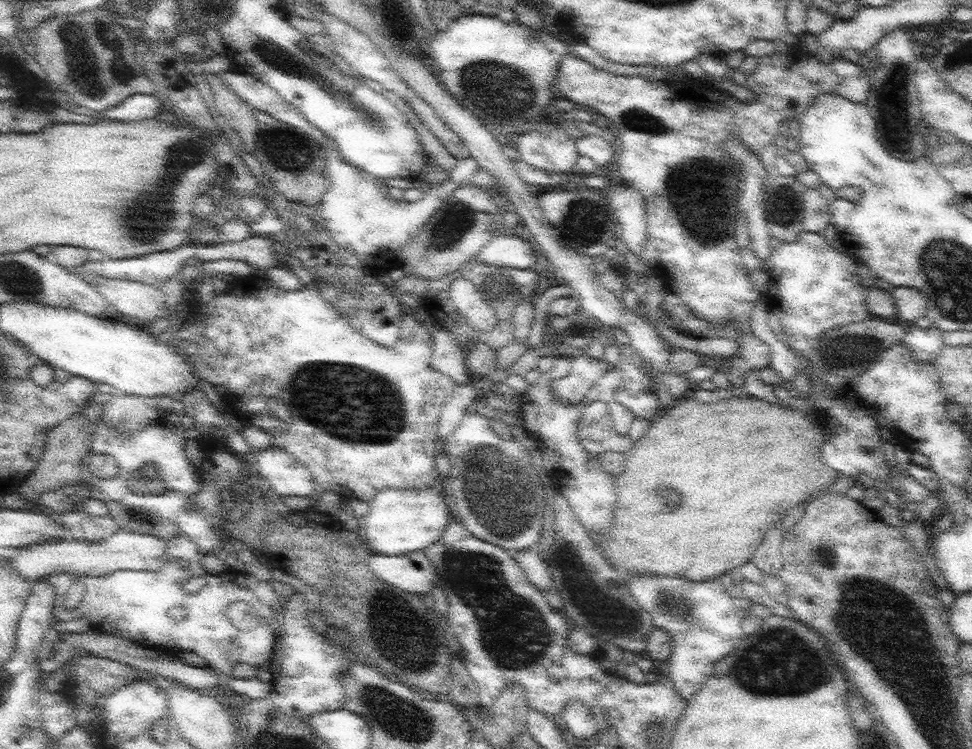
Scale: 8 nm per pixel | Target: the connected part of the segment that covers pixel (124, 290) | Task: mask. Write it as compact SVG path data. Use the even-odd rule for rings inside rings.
M97 276L90 284L94 285L122 316L128 314L140 320L157 320L157 318L170 318L172 315L165 305L165 294L157 285L130 279L110 280L103 276Z

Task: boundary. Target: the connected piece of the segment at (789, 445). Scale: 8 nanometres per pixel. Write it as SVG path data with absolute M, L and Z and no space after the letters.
M687 395L682 404L662 411L660 415L650 421L650 429L640 440L634 442L632 449L626 454L627 463L622 474L613 475L614 484L616 484L615 491L618 496L616 510L614 510L614 524L612 524L610 532L606 534L606 538L604 536L598 538L600 550L604 546L604 554L612 566L622 566L624 570L628 570L628 572L624 572L627 582L632 575L641 575L642 573L667 577L679 576L689 578L691 581L704 582L722 577L732 570L739 571L741 566L753 559L756 549L766 538L771 522L783 519L785 516L782 513L786 513L786 511L791 512L794 508L799 509L801 503L809 501L811 496L817 492L825 492L842 476L822 460L820 448L824 447L824 442L830 435L822 421L821 417L814 420L814 418L806 416L802 410L794 410L793 405L782 408L782 406L770 404L770 402L759 400L756 397L738 398L735 395L726 402L716 400L710 404L703 404L692 395Z

